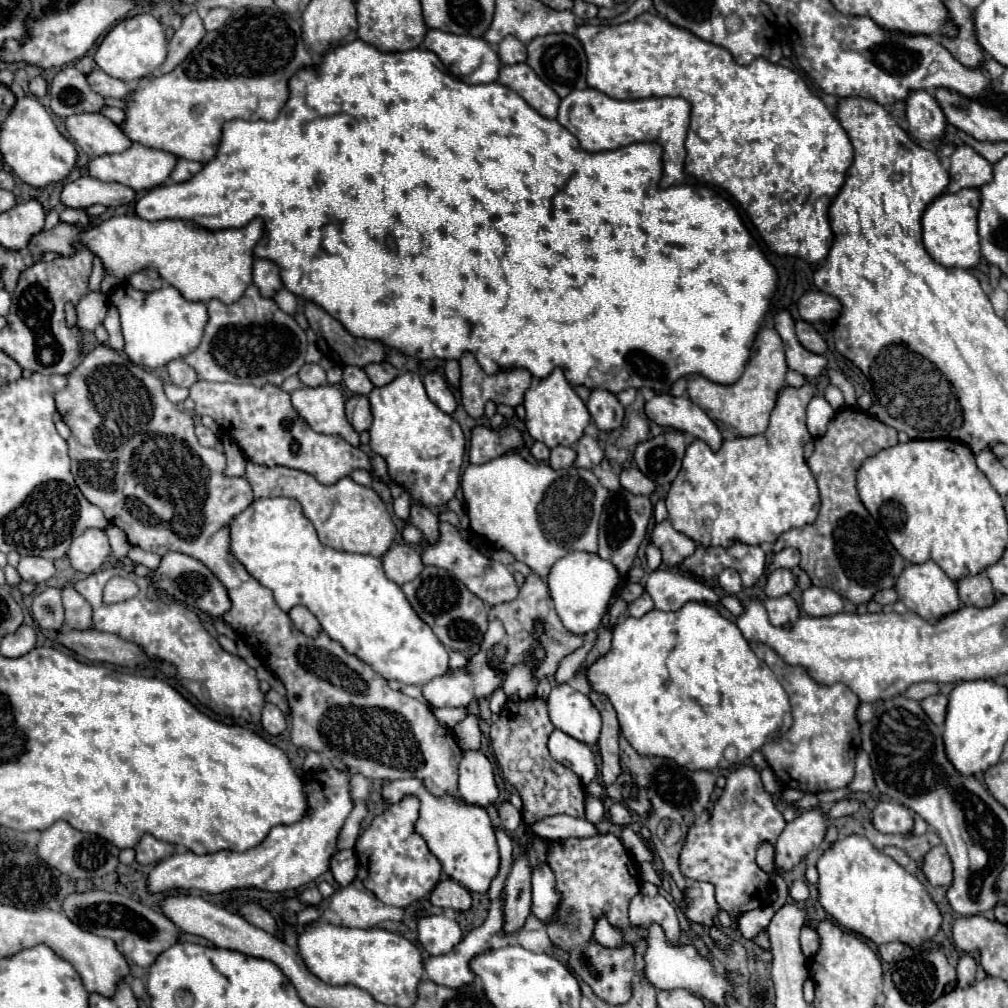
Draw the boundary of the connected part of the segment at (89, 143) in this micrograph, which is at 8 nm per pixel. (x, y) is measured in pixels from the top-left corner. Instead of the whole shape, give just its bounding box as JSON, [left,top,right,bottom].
[65,112,131,156]

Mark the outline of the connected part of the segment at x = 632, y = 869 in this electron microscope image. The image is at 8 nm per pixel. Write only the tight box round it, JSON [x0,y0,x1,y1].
[545,834,641,1006]

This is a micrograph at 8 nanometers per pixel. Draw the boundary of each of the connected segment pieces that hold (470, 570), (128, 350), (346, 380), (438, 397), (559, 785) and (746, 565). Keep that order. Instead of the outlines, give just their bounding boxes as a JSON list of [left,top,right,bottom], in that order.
[[421,522,519,606],[109,282,207,368],[343,366,373,394],[423,372,457,414],[491,698,585,826],[683,542,765,586]]

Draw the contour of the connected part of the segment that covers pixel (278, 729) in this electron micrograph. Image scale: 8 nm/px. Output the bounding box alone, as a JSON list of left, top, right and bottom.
[261,704,287,736]

